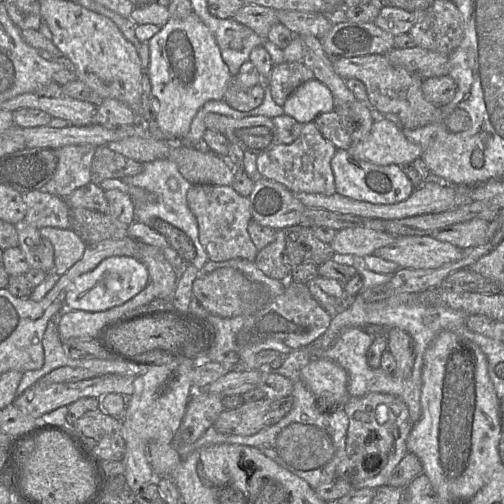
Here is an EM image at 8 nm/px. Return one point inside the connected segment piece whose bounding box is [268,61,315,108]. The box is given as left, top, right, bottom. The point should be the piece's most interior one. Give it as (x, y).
(286, 77)

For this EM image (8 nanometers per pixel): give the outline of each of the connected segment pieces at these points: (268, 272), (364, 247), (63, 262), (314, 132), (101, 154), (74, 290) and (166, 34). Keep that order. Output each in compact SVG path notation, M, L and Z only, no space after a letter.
M277 230L273 242L258 251L254 260L256 266L267 276L280 281L287 281L291 267L283 260L285 248L285 232Z
M365 227L344 228L336 232L330 246L334 252L354 255L360 261L377 249L389 245L397 237L387 231Z
M43 227L39 230L53 245L54 272L59 276L65 274L82 258L87 244L72 228Z
M314 122L302 124L299 137L291 144L278 144L271 150L257 156L260 177L277 181L293 193L336 193L331 160L337 148L318 130Z
M96 147L91 163L91 183L100 185L106 179L122 179L143 171L144 164L109 149Z
M128 256L108 257L95 269L80 275L68 286L65 307L67 310L86 312L105 311L135 297L148 285L149 281L147 267L141 260Z
M195 13L184 19L169 19L147 43L150 52L147 73L152 94L158 100L154 128L163 138L183 138L206 102L223 100L232 75L214 36Z

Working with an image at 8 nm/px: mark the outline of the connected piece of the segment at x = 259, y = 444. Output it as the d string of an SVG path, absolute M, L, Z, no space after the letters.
M302 381L293 382L291 396L293 397L292 409L276 424L267 426L250 436L222 434L211 426L191 445L191 453L204 446L224 443L251 446L305 480L313 489L335 480L336 468L345 455L348 416L343 407L338 407L329 413L320 412L317 408L317 398Z

